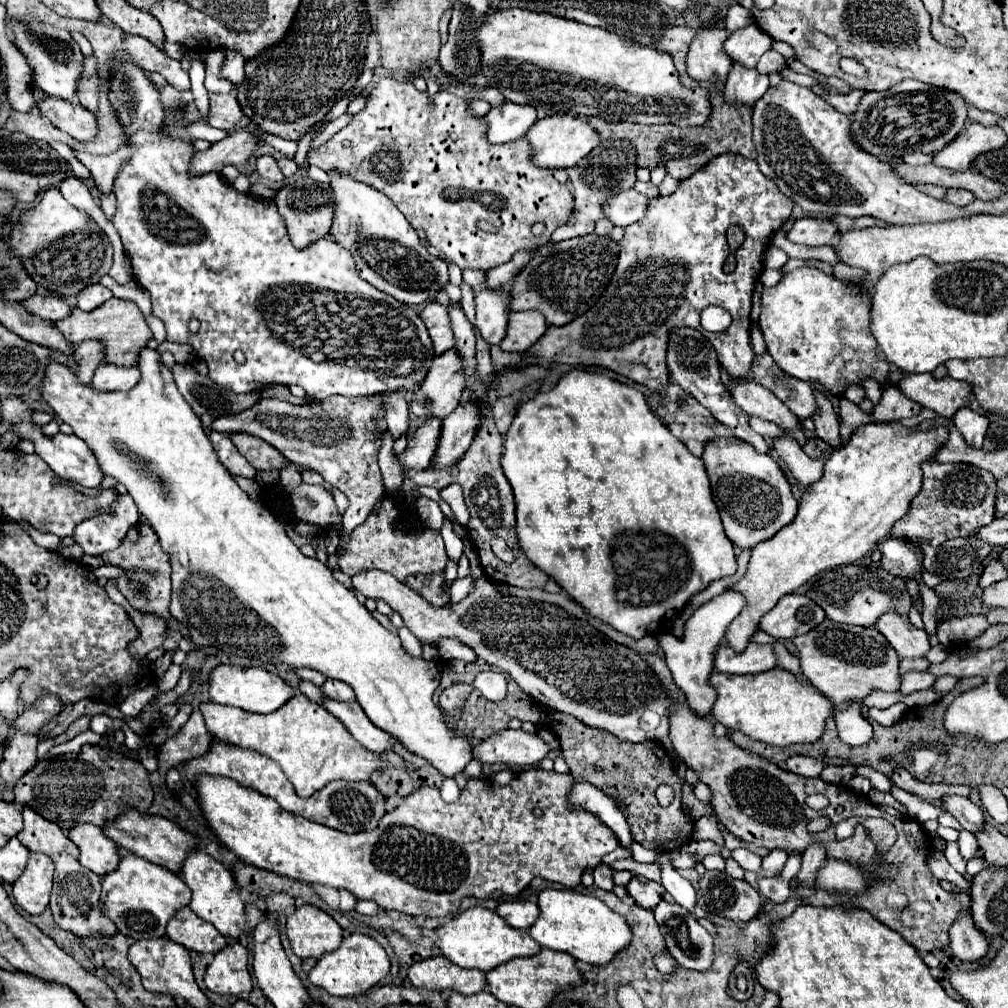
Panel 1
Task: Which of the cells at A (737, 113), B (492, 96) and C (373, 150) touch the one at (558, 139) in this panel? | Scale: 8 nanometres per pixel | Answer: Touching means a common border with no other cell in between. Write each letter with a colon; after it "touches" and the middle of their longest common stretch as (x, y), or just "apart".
A: touches (595, 128)
B: apart
C: touches (532, 158)

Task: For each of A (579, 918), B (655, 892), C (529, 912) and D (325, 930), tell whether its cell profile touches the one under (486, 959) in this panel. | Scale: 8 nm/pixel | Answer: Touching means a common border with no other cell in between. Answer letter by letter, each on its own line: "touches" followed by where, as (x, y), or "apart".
A: touches (534, 940)
B: apart
C: touches (509, 924)
D: apart

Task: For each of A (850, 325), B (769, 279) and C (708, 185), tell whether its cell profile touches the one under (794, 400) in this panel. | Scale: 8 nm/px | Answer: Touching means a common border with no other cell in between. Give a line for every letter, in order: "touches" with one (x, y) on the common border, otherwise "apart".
A: touches (784, 370)
B: apart
C: touches (750, 369)

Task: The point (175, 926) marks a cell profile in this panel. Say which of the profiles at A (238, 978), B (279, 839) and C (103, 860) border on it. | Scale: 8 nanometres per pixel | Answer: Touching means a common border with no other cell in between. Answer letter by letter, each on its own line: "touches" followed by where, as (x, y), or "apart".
A: touches (220, 950)
B: apart
C: apart

